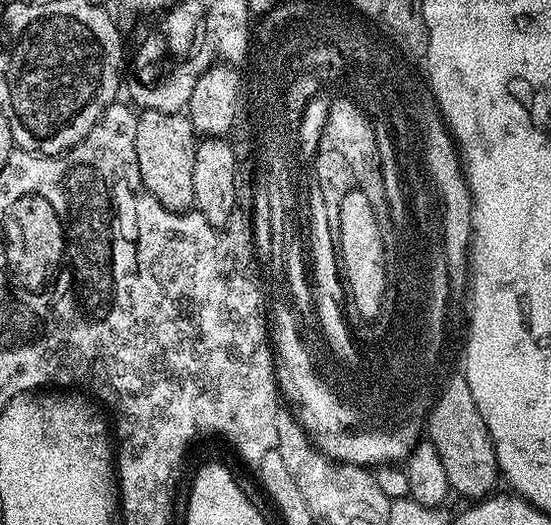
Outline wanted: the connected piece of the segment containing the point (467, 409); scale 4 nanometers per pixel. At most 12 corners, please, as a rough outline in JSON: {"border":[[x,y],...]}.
{"border":[[462,376],[428,415],[449,489],[479,501],[498,481],[496,451]]}

